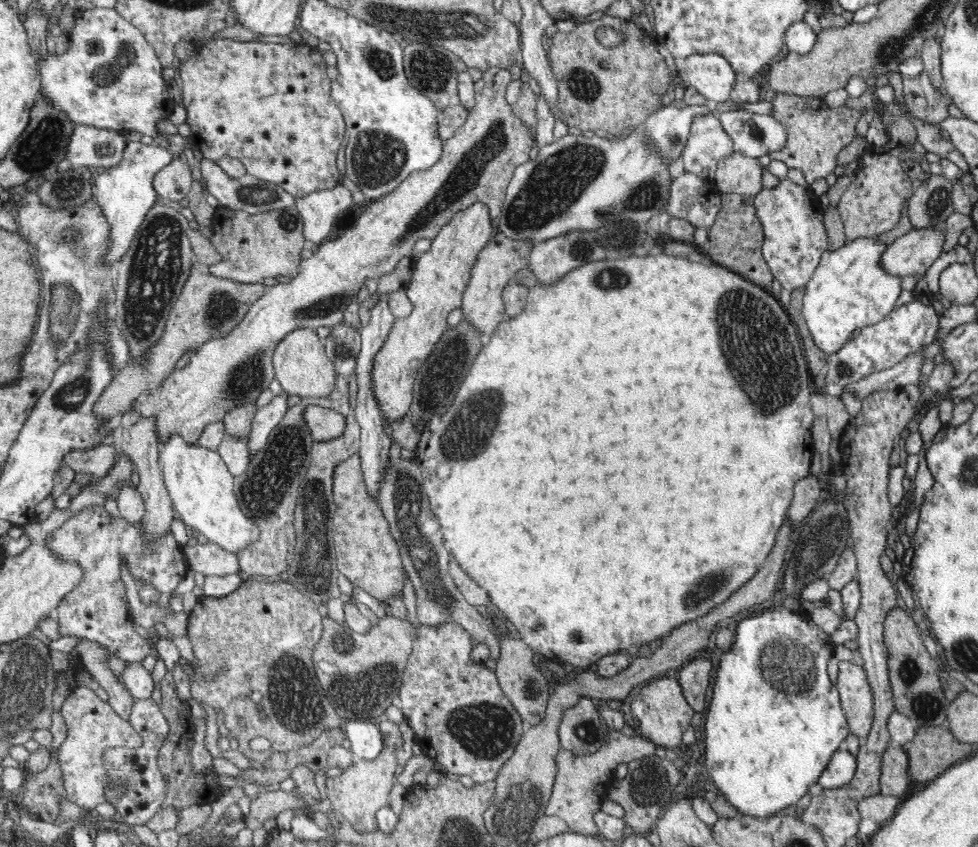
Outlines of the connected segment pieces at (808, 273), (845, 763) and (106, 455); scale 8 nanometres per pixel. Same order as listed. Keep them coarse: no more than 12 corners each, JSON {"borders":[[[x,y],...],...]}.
{"borders":[[[780,176],[749,199],[773,276],[802,288],[827,251],[823,208]],[[836,749],[817,783],[826,789],[845,785],[857,759]],[[115,445],[74,450],[64,463],[74,473],[96,479],[113,470]]]}

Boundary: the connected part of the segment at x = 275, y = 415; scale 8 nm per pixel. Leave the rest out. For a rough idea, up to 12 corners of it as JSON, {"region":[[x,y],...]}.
{"region":[[283,390],[256,408],[248,434],[249,461],[268,443],[289,410]]}

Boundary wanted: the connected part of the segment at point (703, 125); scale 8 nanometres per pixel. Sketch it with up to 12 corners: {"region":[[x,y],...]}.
{"region":[[719,117],[692,119],[684,170],[711,180],[733,142]]}

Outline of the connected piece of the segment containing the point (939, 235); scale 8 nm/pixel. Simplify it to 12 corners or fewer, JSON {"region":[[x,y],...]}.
{"region":[[928,225],[896,238],[880,265],[900,278],[938,260],[946,228]]}

